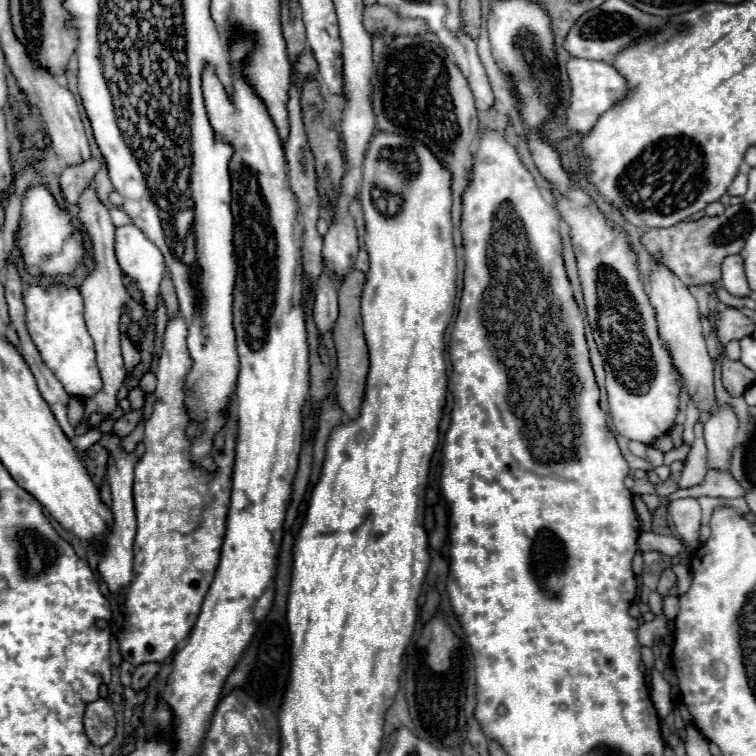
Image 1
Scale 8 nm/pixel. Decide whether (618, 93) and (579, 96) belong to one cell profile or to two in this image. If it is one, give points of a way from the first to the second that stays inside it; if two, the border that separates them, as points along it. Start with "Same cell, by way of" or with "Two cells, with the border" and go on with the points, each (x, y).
Same cell, by way of (598, 97)

